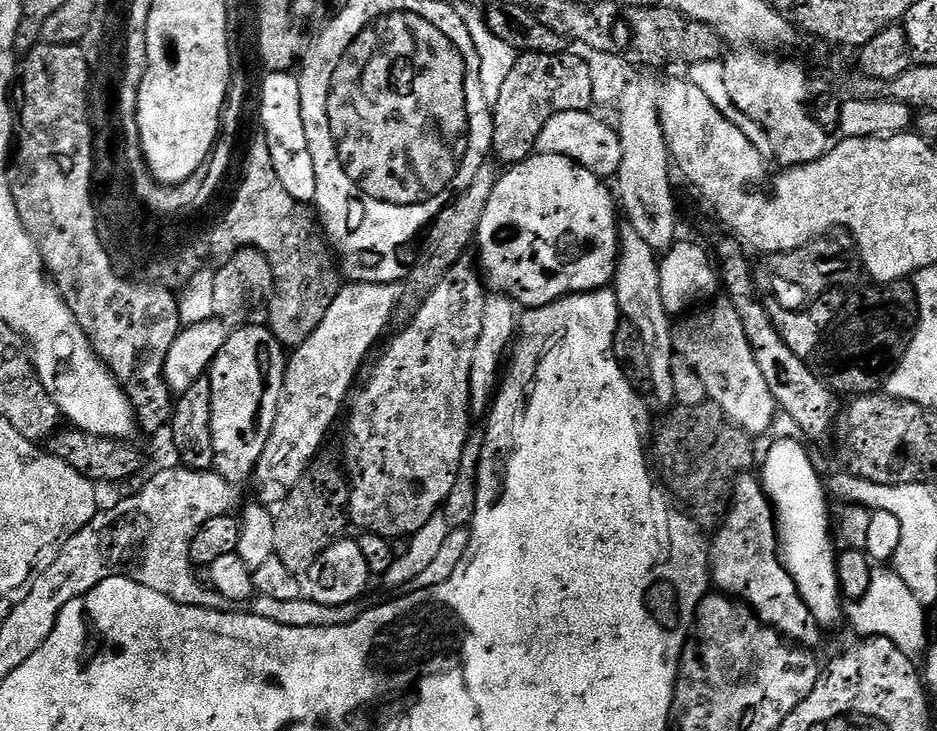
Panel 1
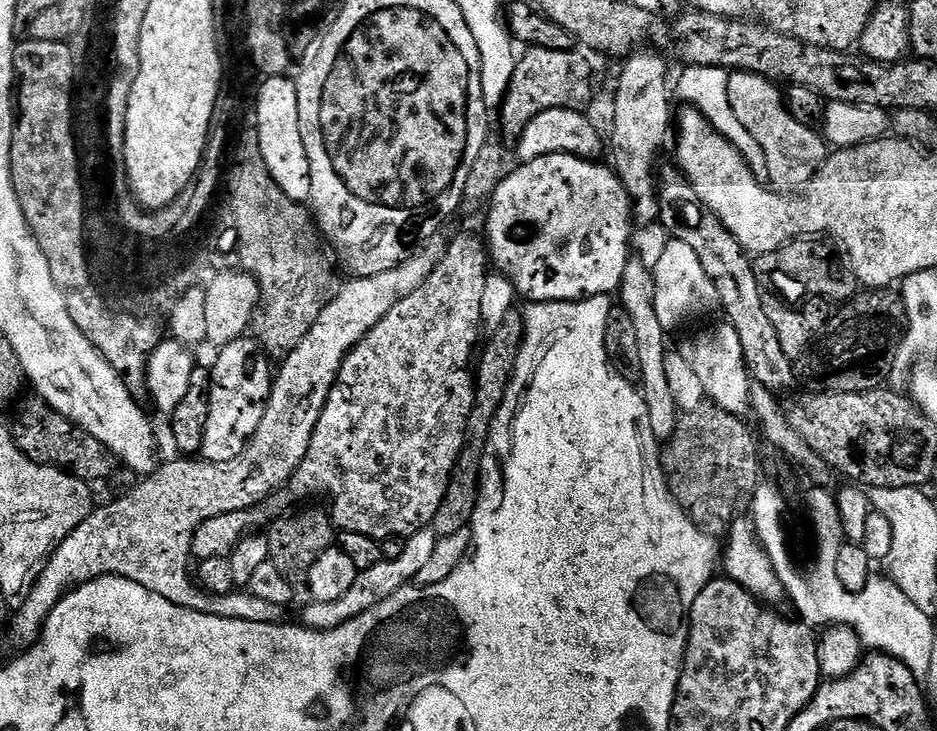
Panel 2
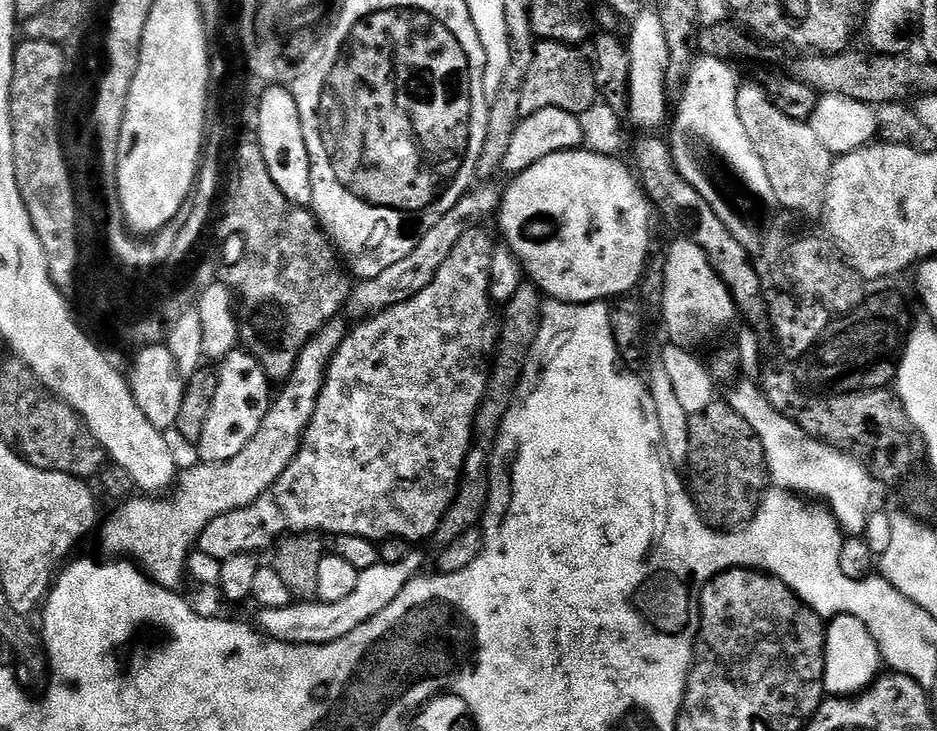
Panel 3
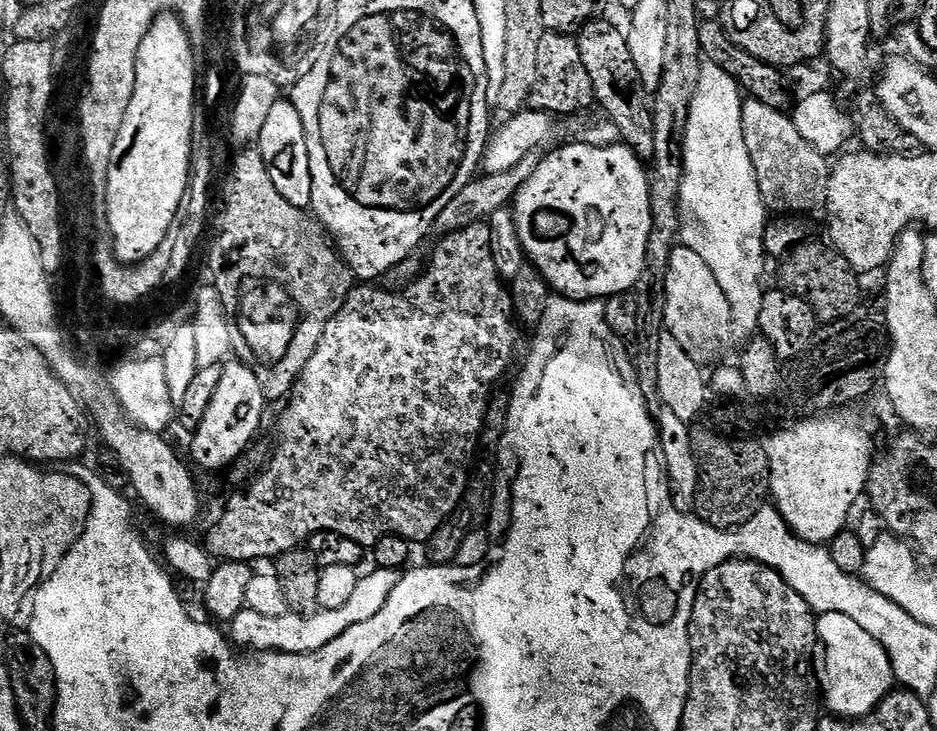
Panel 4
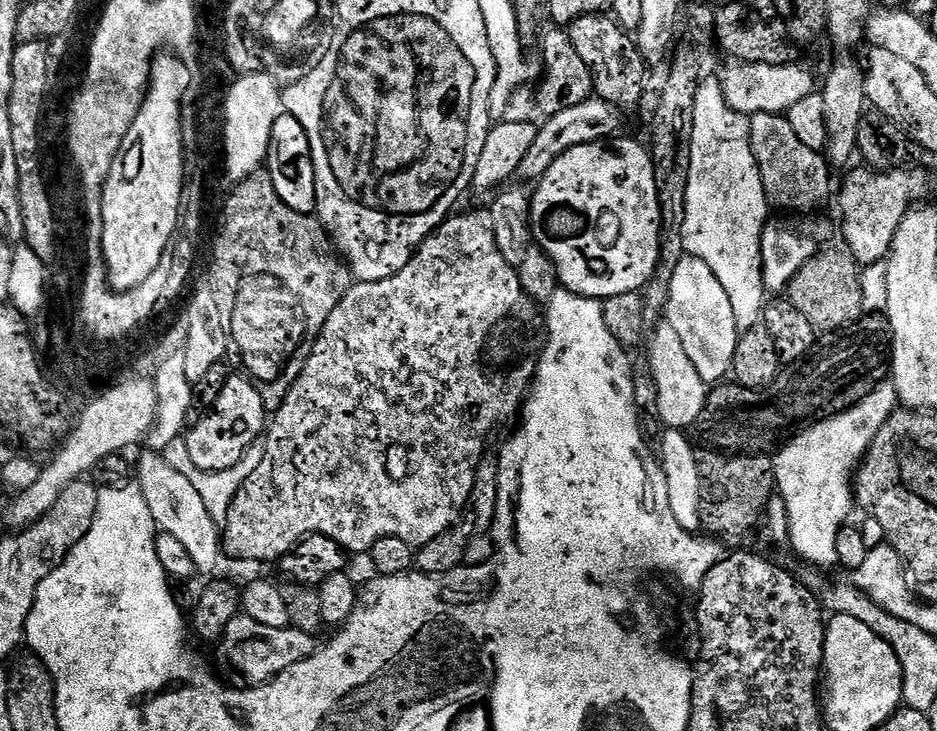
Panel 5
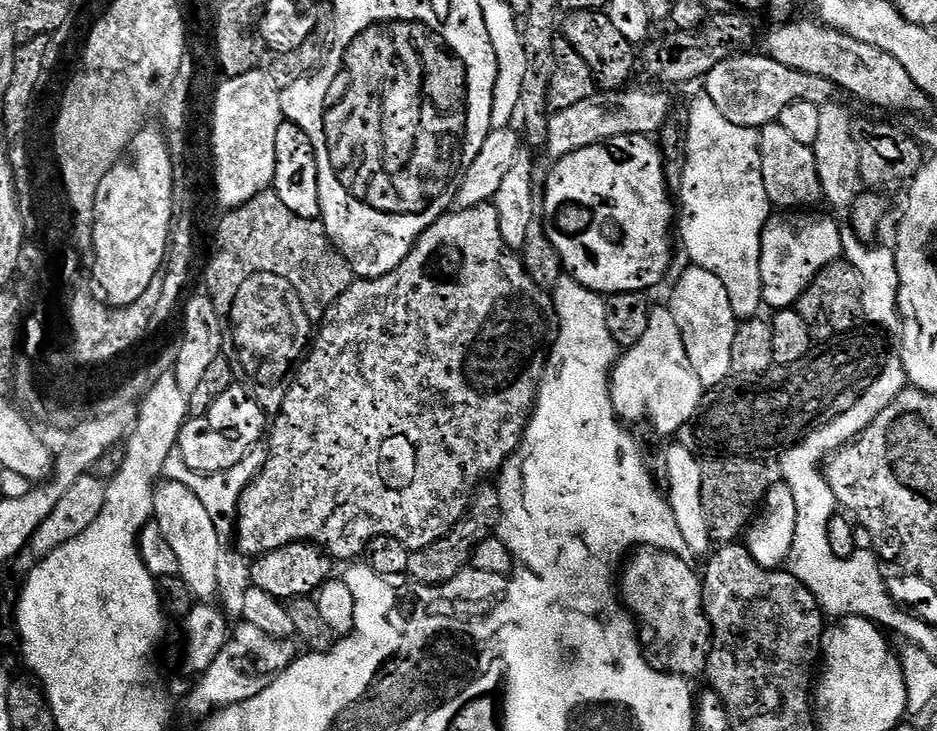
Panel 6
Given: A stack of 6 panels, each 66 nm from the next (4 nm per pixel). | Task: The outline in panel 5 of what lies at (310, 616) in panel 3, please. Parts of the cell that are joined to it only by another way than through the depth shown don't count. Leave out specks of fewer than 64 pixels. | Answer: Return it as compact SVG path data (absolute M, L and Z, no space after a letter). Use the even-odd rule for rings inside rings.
M241 614L232 619L230 626L226 626L218 648L221 658L229 660L240 671L245 685L263 686L290 666L313 656L318 647L316 640L315 635L304 633L298 628L262 626L262 622L254 622L254 618Z

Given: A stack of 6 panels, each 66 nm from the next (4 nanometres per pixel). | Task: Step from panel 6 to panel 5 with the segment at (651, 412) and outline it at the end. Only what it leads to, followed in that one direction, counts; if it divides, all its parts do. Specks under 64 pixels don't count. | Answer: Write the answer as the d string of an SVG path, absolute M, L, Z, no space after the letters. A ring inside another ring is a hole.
M666 322L655 325L647 341L647 348L648 364L652 367L652 380L656 383L656 404L660 407L661 418L668 423L669 429L691 429L698 414L702 414L710 391L709 385L704 384L702 378L698 378L698 370L694 370L694 362L690 362L690 357L686 354L681 340L678 339L674 326Z

